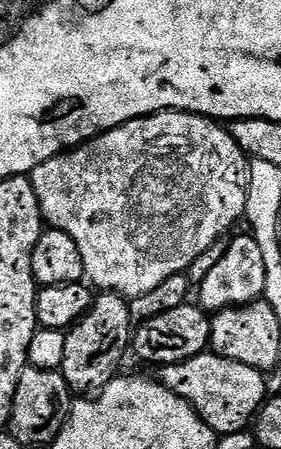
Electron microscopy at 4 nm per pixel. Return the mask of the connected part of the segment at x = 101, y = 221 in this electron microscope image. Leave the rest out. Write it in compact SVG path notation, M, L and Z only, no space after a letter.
M161 111L152 113L148 117L127 121L105 133L99 133L98 136L90 138L89 141L76 146L75 149L60 153L57 157L51 157L46 163L33 169L30 176L45 222L53 229L66 231L66 235L70 235L70 239L74 239L74 243L78 243L85 278L97 290L118 293L122 297L131 299L138 295L146 295L146 291L154 291L154 287L158 287L158 283L170 279L170 275L178 275L187 271L194 263L194 259L198 259L198 255L202 255L202 251L206 251L206 247L221 240L225 236L224 232L236 220L239 222L243 218L246 207L246 187L248 186L248 163L249 158L240 150L238 143L232 138L231 132L223 124L206 117L199 117L197 113Z

